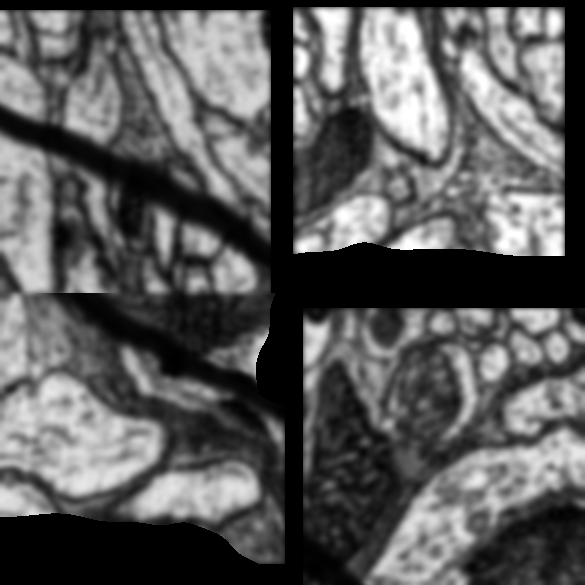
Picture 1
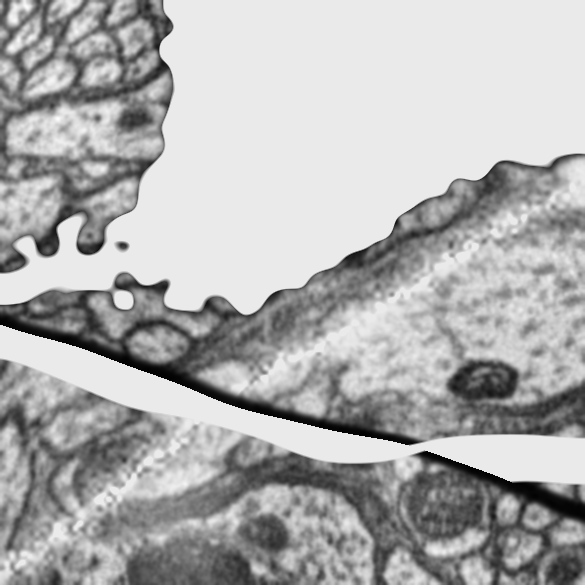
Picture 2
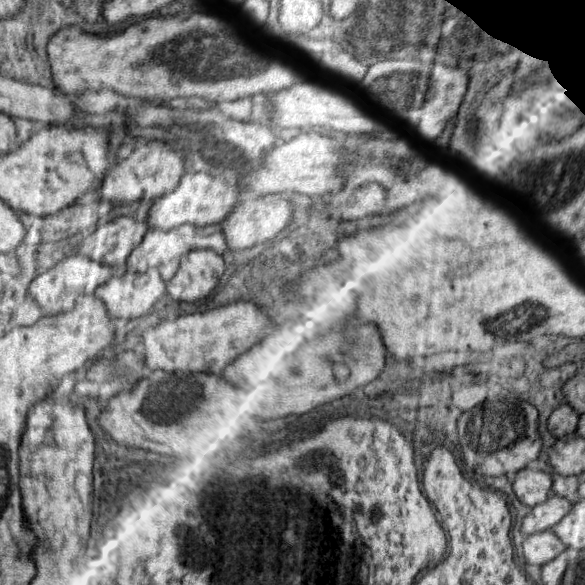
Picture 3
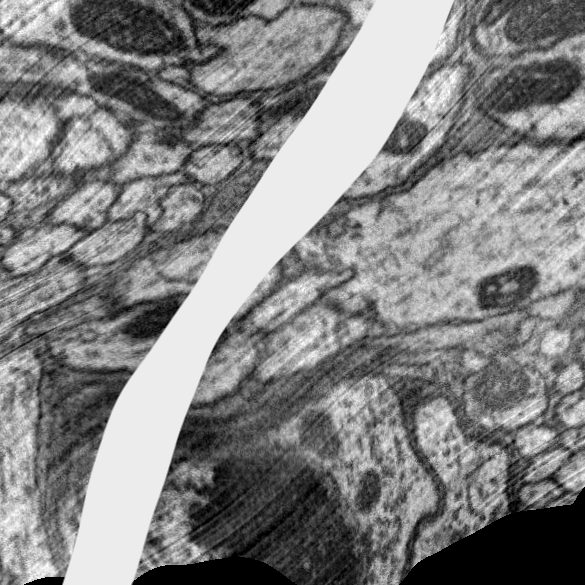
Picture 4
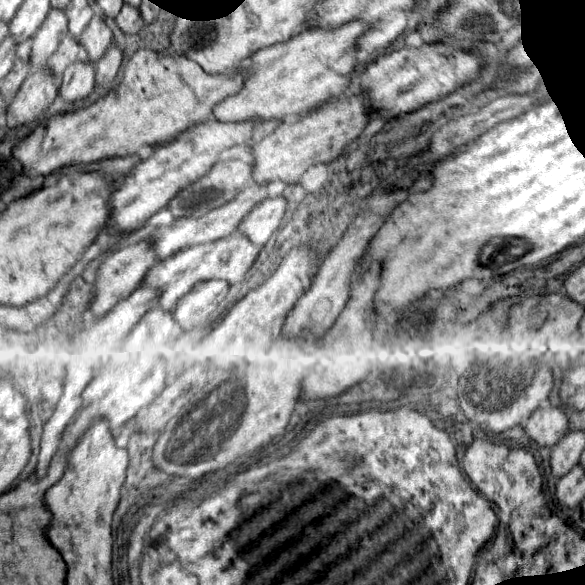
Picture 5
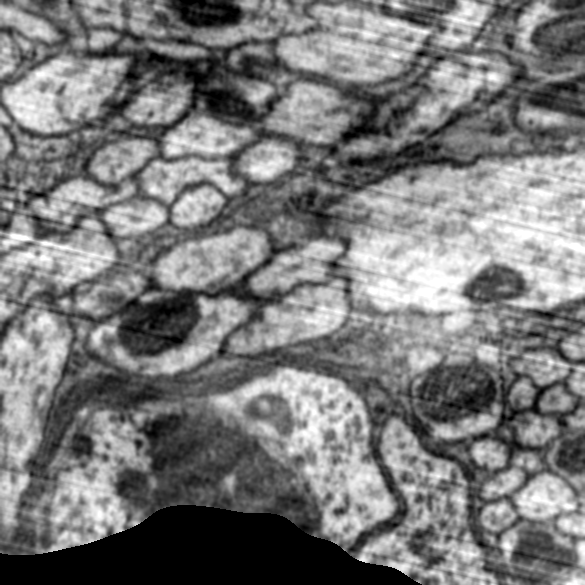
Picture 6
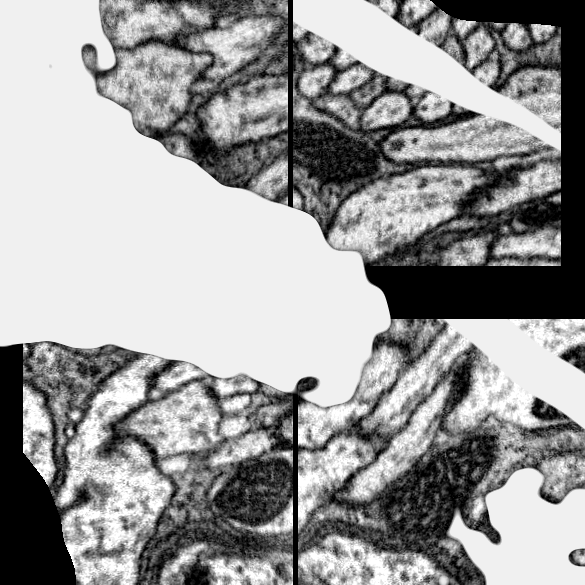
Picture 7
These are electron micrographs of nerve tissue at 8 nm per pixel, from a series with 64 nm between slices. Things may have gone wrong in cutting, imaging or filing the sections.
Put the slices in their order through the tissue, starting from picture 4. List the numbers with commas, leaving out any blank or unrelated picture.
4, 3, 6, 2, 5, 7, 1

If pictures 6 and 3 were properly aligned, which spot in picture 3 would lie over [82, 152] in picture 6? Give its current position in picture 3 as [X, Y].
[85, 229]

